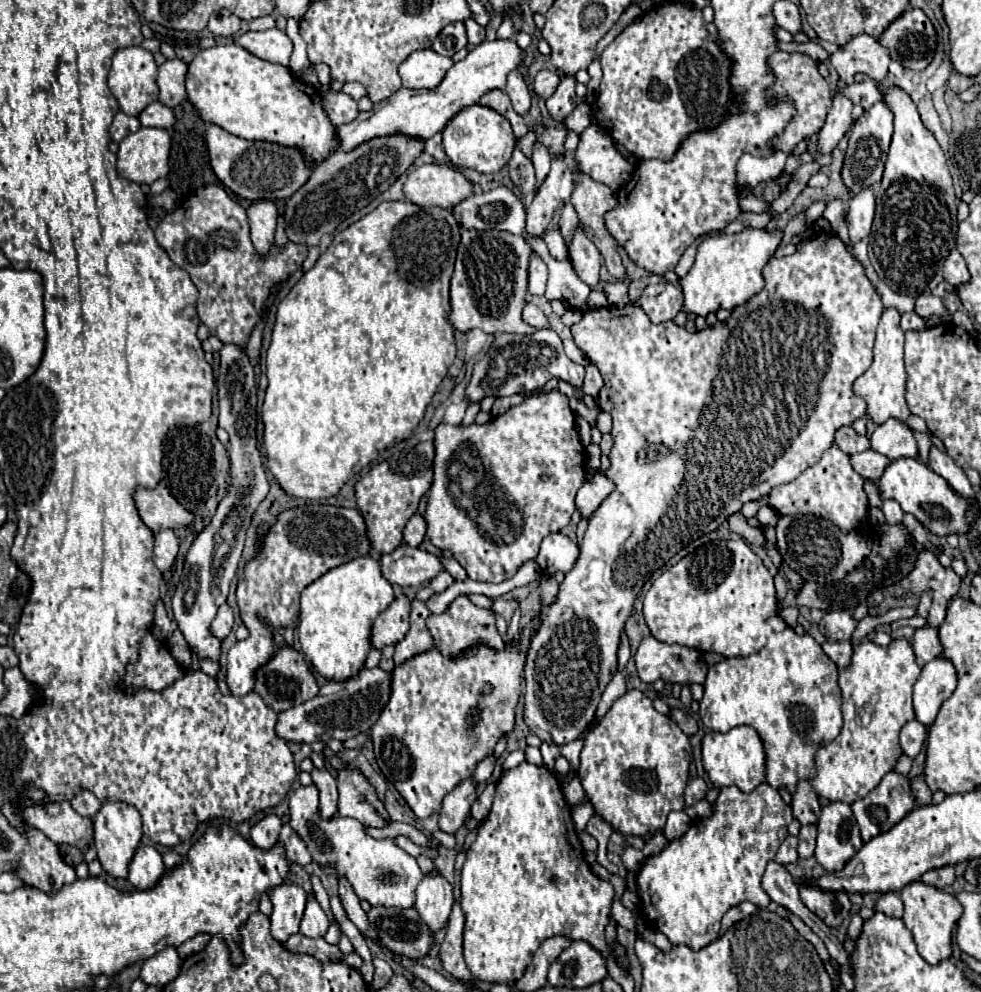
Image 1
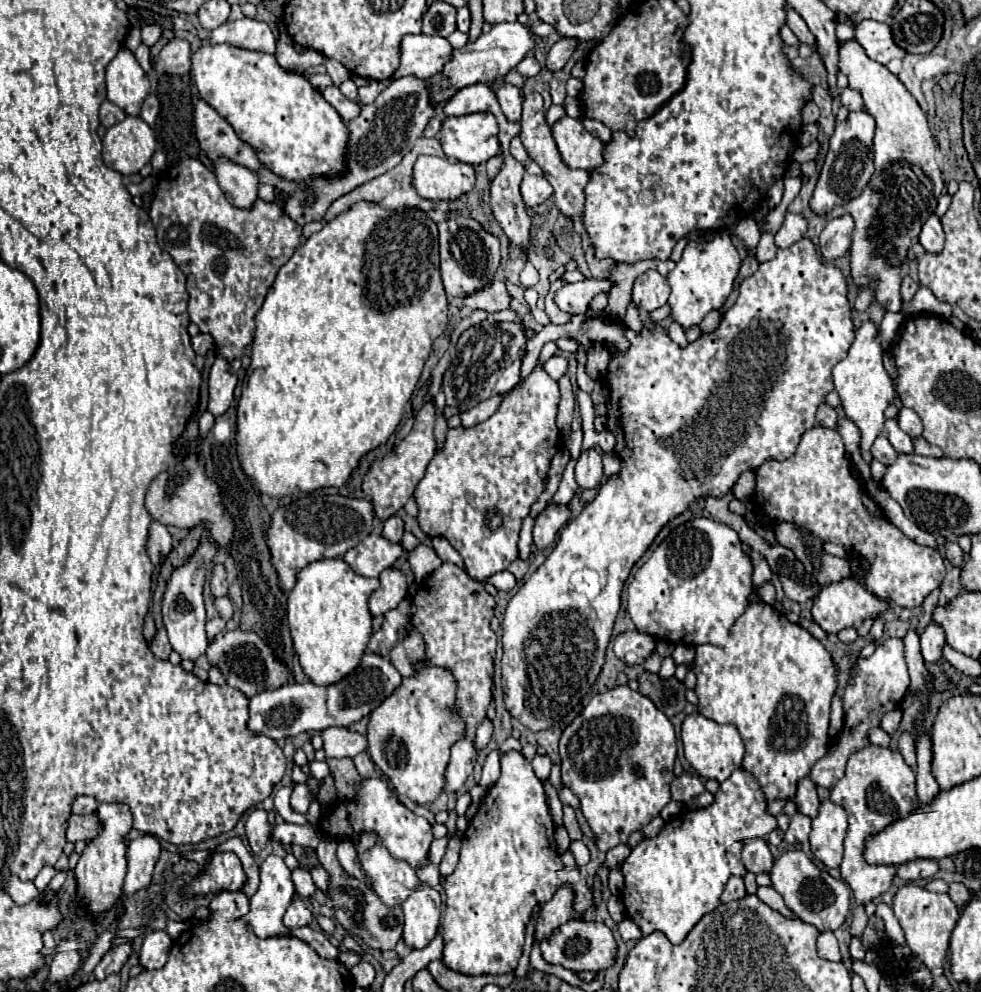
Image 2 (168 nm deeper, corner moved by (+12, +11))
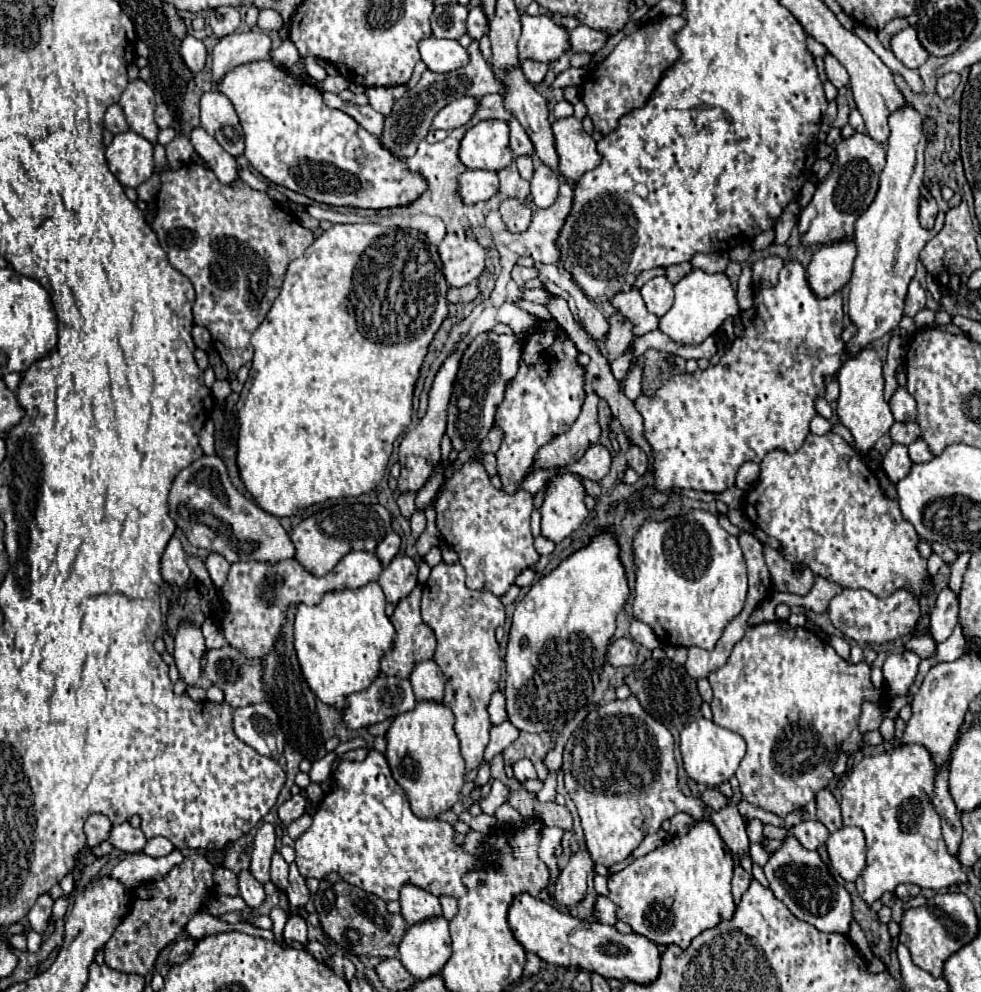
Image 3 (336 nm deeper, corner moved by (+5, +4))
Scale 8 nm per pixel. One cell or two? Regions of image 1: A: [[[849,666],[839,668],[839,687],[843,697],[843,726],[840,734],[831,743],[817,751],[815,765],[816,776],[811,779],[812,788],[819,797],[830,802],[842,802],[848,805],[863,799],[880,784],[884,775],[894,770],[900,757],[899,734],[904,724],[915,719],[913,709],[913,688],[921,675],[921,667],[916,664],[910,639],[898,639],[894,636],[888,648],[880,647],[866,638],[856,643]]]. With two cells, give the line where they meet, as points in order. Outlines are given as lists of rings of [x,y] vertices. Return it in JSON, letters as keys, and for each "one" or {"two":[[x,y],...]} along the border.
{"A":"one"}

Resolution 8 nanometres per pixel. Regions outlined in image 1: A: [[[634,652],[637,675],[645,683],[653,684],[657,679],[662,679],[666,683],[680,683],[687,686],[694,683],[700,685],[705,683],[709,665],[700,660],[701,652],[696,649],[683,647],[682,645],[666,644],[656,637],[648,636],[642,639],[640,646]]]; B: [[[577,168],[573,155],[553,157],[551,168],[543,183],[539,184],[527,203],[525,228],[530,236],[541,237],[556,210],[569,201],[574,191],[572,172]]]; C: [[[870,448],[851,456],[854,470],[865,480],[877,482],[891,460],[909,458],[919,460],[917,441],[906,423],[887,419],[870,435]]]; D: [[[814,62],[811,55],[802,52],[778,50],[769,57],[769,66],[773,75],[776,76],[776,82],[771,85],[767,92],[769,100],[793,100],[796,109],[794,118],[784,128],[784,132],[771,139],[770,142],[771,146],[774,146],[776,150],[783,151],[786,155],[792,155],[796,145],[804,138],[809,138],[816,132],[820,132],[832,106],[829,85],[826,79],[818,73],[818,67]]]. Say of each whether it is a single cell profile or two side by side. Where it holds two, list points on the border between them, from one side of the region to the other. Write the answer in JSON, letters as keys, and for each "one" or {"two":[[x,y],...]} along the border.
{"A":"one","B":"one","C":{"two":[[868,448],[885,454],[890,460]]},"D":"one"}

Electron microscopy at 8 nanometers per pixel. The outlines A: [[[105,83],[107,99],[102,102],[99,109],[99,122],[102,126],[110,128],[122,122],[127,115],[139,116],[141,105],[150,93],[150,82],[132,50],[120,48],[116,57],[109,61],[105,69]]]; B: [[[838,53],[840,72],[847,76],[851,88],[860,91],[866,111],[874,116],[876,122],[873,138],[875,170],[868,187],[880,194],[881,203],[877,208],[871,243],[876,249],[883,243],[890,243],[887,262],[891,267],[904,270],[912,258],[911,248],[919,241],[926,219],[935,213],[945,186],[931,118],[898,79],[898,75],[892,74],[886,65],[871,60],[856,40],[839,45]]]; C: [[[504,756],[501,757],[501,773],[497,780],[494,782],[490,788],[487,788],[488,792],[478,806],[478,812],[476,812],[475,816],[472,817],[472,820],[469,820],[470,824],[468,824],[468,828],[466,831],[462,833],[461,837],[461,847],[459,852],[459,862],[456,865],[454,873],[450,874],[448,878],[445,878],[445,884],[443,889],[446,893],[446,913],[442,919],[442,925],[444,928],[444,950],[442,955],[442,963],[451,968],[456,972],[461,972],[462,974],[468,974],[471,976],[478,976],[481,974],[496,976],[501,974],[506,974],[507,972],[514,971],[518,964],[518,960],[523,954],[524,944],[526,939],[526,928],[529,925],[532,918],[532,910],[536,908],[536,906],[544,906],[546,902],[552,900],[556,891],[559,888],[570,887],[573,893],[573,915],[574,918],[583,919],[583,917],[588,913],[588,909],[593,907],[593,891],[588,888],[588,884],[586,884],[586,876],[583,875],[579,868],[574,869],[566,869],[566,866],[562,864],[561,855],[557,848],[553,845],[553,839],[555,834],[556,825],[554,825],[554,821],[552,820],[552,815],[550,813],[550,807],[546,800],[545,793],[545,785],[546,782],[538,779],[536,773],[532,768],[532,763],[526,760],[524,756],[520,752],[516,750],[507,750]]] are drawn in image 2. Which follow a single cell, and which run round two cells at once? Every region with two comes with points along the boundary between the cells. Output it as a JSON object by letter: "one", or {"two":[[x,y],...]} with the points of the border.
{"A":{"two":[[106,99],[115,103],[127,114]]},"B":"one","C":"one"}

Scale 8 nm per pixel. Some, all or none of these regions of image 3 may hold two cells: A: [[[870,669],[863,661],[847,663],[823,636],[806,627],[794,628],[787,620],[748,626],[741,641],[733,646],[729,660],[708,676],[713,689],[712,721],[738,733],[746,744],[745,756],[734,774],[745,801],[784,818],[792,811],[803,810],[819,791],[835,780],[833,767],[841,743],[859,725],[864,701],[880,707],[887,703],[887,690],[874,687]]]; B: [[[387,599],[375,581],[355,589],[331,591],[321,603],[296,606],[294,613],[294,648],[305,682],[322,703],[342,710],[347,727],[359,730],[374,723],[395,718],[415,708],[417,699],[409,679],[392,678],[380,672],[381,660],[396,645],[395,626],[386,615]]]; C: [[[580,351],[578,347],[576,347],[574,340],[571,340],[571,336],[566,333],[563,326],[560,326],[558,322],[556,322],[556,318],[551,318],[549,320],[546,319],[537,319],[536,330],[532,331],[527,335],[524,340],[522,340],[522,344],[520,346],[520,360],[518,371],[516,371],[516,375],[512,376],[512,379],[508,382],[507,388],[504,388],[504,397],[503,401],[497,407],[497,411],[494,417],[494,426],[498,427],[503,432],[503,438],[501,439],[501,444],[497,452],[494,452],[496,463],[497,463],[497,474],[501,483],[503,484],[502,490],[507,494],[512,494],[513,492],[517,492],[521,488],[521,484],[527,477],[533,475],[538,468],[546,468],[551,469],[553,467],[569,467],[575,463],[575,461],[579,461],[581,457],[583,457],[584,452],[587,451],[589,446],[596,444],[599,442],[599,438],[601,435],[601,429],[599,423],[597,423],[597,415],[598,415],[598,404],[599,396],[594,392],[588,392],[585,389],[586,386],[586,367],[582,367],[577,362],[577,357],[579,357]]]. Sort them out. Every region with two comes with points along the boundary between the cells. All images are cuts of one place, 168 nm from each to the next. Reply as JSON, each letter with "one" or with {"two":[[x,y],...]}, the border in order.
{"A":"one","B":{"two":[[379,671],[366,688],[353,692],[347,698],[347,704],[343,710]]},"C":{"two":[[587,391],[580,413],[570,429],[558,434],[537,452],[537,468]]}}

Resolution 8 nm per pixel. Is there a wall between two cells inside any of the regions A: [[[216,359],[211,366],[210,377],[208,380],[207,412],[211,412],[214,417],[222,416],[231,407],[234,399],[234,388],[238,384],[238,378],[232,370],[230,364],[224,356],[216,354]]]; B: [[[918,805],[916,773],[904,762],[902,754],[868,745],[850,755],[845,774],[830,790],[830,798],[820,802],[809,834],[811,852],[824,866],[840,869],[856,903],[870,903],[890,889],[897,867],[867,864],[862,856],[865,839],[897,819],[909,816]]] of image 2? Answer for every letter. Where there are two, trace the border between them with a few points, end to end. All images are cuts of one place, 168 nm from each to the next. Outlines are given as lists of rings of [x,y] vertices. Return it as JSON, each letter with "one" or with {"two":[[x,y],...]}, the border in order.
{"A":"one","B":{"two":[[829,799],[837,803],[846,812],[847,826],[842,842],[842,856],[839,868]]}}

